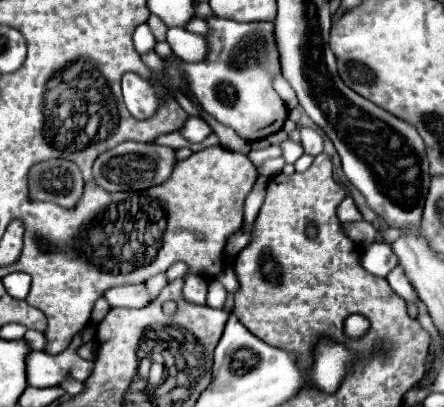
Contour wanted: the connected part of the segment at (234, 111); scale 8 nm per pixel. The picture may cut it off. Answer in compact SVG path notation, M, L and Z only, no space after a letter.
M212 16L208 18L208 24L210 24L210 34L206 36L210 44L208 58L198 64L168 60L168 74L172 86L180 88L182 78L186 78L200 106L218 122L234 128L248 142L278 132L284 126L284 120L288 118L288 108L284 100L278 96L278 92L272 88L272 78L274 74L280 72L272 22L236 24L232 20Z

